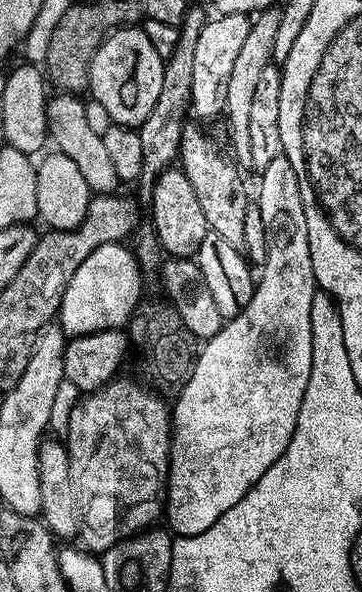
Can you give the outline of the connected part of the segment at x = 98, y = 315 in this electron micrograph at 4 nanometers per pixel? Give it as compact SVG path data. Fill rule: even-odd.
M100 244L78 270L62 294L58 323L69 337L85 336L107 328L123 329L132 319L141 299L142 269L131 247L119 244Z

